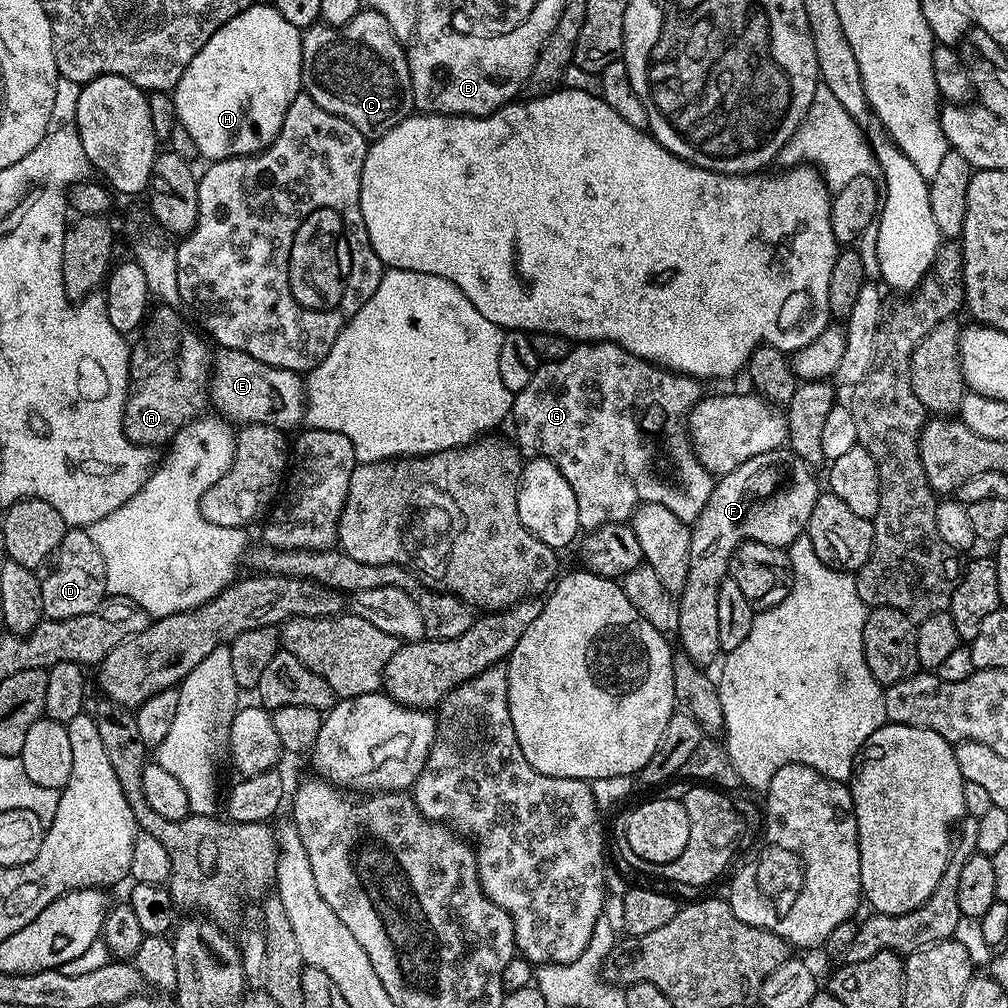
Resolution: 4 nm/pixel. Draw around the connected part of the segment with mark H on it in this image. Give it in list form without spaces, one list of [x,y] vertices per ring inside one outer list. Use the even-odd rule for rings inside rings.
[[[257,2],[230,18],[210,42],[190,58],[190,66],[176,83],[174,99],[179,127],[190,133],[205,161],[247,158],[264,151],[278,138],[290,102],[302,91],[302,32],[290,26],[271,3]]]

